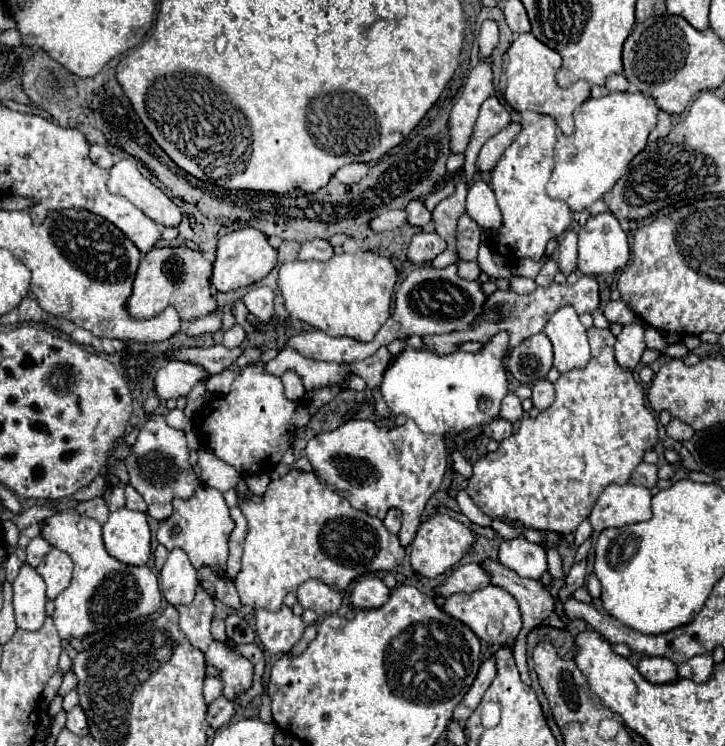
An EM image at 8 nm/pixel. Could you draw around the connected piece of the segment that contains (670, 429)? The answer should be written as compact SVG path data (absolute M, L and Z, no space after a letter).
M671 418L671 422L667 424L667 436L673 440L679 440L679 442L685 442L693 436L693 428L689 424L681 422L679 418Z

